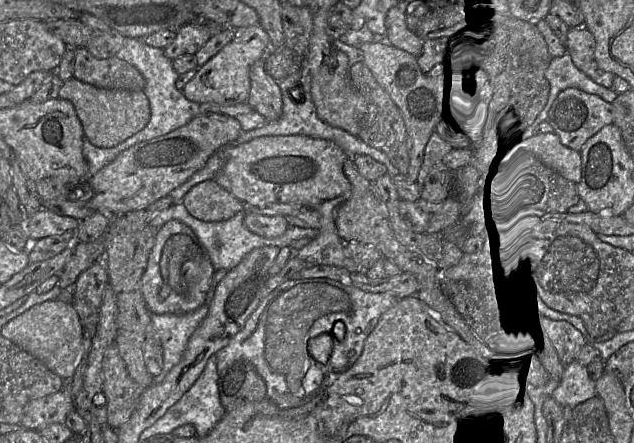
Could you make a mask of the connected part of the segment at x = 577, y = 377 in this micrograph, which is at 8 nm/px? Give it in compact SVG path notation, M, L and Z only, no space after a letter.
M577 361L564 367L558 387L550 398L564 408L572 408L596 396L596 383L591 380L587 368Z

